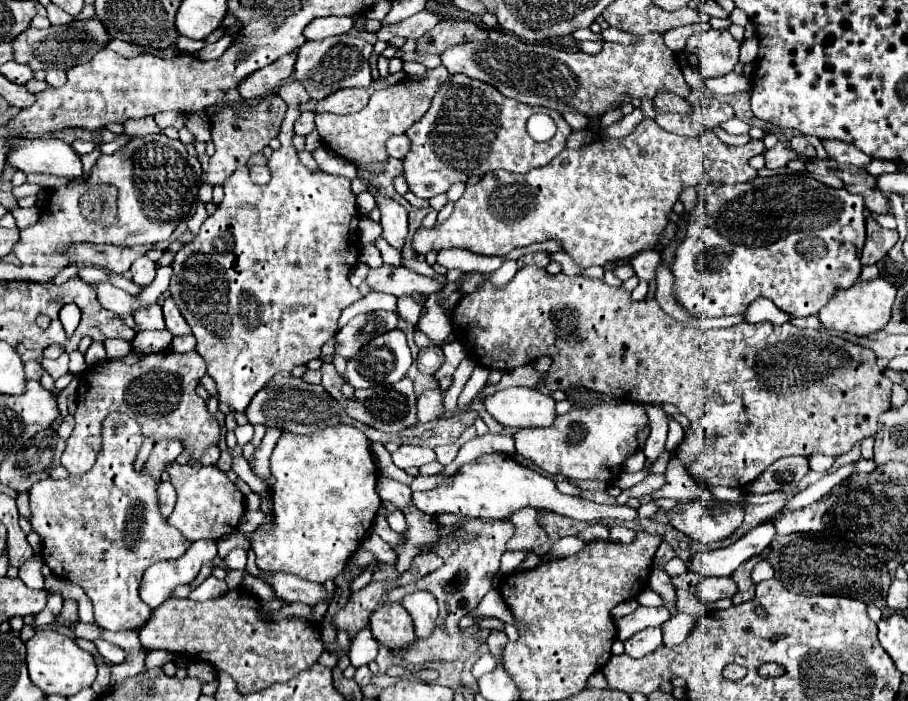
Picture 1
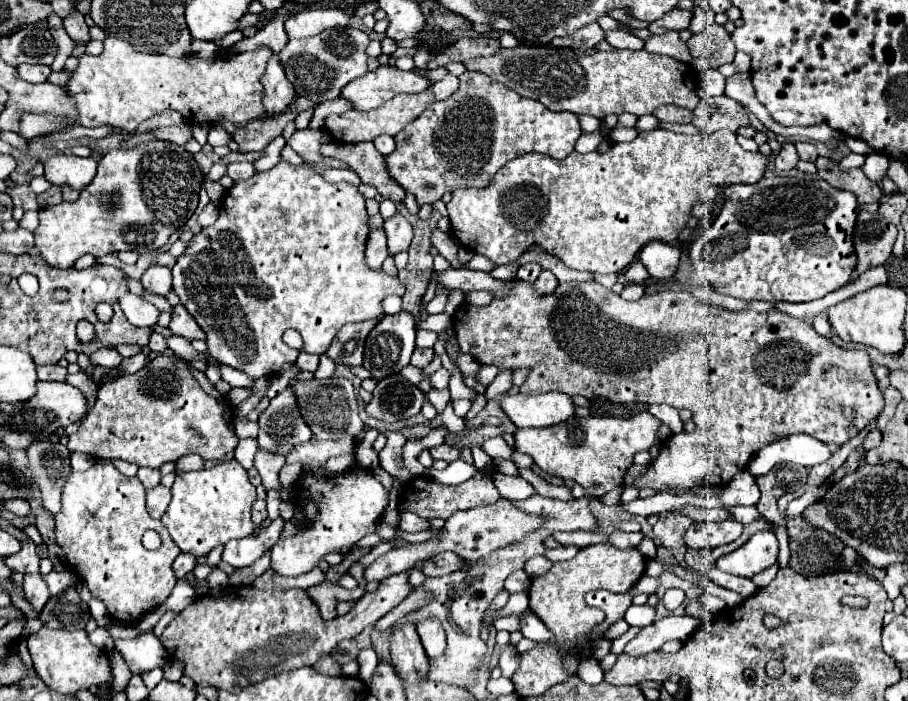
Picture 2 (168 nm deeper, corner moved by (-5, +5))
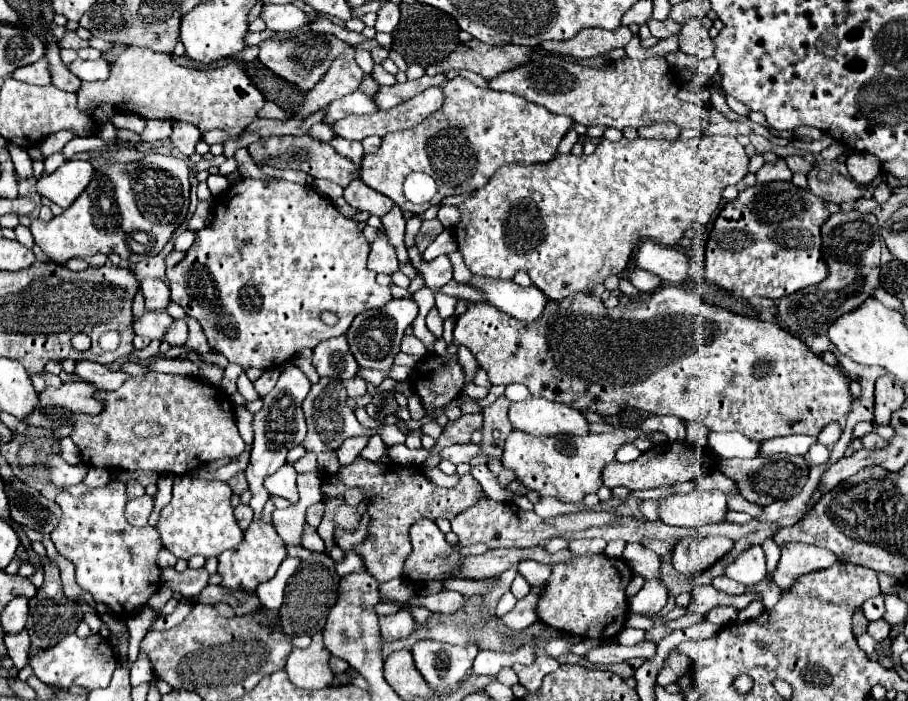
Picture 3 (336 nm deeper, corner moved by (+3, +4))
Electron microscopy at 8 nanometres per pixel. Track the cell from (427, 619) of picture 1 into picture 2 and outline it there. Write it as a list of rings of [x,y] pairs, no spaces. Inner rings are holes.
[[[428,618],[428,620],[420,622],[416,626],[416,630],[418,630],[418,636],[420,636],[422,644],[424,644],[424,650],[426,650],[428,658],[430,660],[440,658],[444,654],[444,650],[446,650],[446,634],[444,634],[444,628],[440,626],[440,622]]]

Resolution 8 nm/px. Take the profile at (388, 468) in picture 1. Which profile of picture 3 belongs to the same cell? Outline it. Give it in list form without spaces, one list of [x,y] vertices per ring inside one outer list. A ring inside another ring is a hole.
[[[322,377],[316,385],[312,385],[308,397],[304,399],[304,417],[308,423],[308,435],[304,439],[304,449],[312,451],[312,453],[320,453],[320,451],[328,451],[328,449],[338,449],[348,437],[358,437],[358,435],[372,436],[379,434],[387,447],[396,444],[405,443],[405,434],[403,434],[395,425],[385,425],[374,429],[362,427],[356,421],[354,411],[346,405],[346,387],[340,379],[332,379],[332,377]]]

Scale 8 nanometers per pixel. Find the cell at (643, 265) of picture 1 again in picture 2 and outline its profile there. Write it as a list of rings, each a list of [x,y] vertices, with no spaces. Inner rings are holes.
[[[652,240],[640,250],[638,260],[646,266],[650,276],[664,280],[664,278],[674,276],[678,262],[680,262],[680,250],[676,246],[664,244],[660,240]]]

